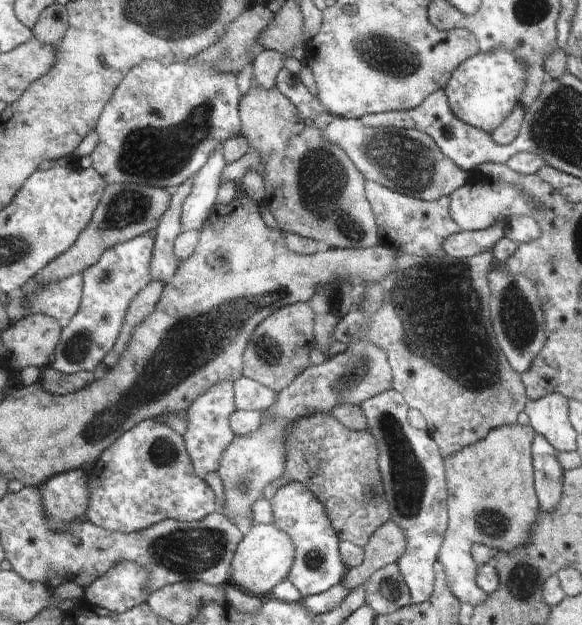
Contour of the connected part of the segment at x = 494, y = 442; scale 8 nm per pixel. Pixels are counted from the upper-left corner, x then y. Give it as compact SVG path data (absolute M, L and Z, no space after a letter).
M529 425L494 429L490 437L462 449L452 459L446 458L445 481L450 485L449 528L437 560L442 565L450 591L462 604L481 605L488 597L477 585L478 566L473 559L472 546L480 543L495 551L498 548L512 551L529 542L532 534L526 529L530 523L534 525L538 521L530 461L530 443L534 435Z

